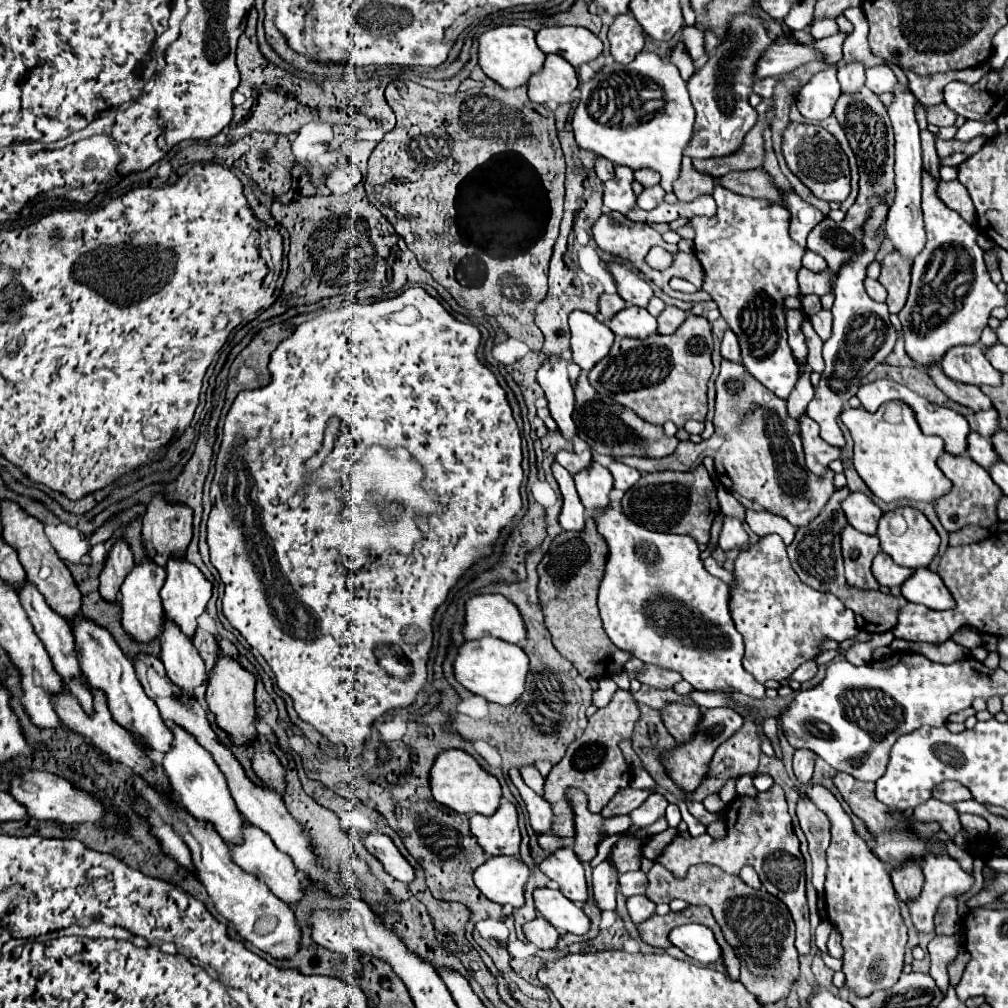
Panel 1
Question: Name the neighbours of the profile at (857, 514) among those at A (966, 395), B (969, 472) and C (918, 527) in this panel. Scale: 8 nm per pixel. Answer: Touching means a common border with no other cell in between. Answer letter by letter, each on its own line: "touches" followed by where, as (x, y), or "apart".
A: apart
B: apart
C: touches (878, 524)

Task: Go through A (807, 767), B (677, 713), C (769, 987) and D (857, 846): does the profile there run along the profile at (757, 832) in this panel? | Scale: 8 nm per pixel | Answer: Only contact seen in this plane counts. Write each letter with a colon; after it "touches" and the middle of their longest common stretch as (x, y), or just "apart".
A: apart
B: apart
C: touches (695, 864)
D: apart

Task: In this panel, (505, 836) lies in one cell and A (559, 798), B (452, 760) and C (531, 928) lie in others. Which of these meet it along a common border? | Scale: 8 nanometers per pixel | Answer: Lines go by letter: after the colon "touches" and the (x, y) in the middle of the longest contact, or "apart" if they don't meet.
A: apart
B: touches (486, 814)
C: apart

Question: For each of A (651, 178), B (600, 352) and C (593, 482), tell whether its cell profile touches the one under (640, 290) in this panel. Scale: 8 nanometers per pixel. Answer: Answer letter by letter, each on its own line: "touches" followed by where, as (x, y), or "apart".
A: apart
B: apart
C: apart

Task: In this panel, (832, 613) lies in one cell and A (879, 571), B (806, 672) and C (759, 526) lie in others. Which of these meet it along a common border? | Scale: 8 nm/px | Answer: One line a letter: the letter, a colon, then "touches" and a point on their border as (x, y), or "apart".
A: apart
B: touches (796, 668)
C: touches (777, 534)

